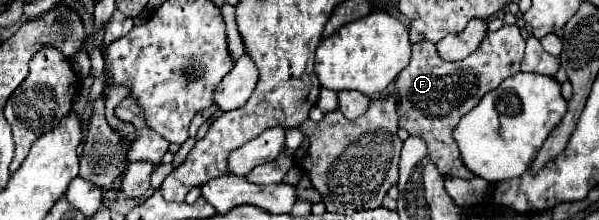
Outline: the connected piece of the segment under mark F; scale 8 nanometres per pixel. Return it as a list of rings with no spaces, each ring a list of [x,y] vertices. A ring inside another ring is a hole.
[[[502,26],[496,32],[488,32],[478,50],[456,64],[444,62],[432,42],[416,42],[412,46],[410,62],[398,74],[392,94],[398,98],[400,126],[406,128],[408,134],[420,134],[428,142],[428,156],[438,166],[442,176],[472,178],[472,172],[468,172],[462,164],[458,144],[452,138],[452,128],[480,102],[488,90],[498,88],[502,80],[520,72],[522,56],[524,38],[518,26]]]

